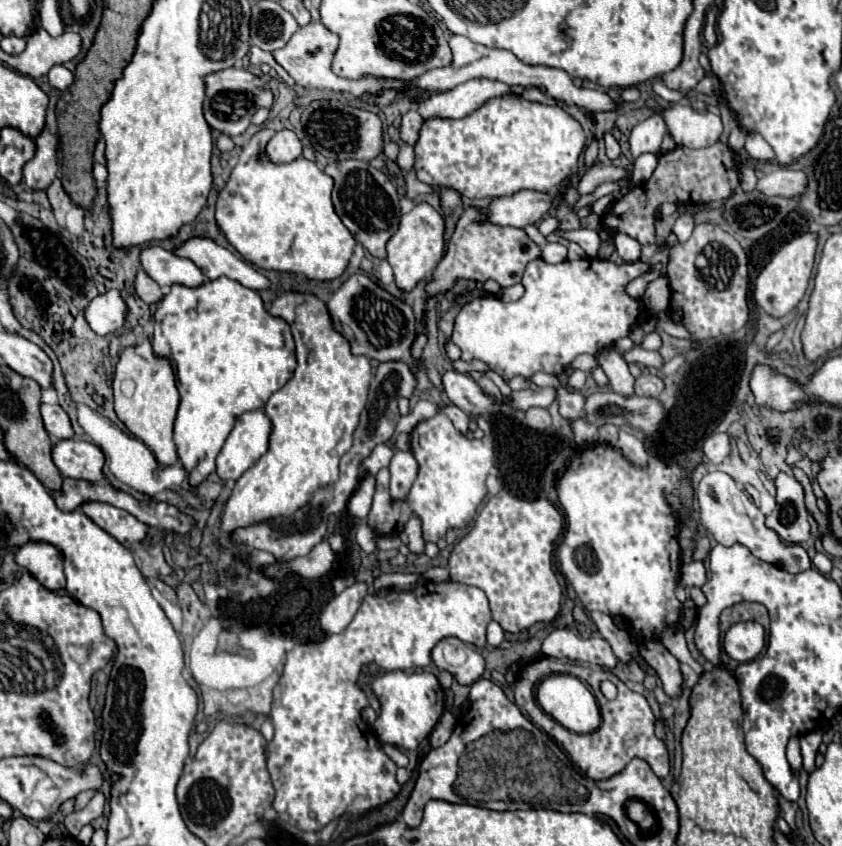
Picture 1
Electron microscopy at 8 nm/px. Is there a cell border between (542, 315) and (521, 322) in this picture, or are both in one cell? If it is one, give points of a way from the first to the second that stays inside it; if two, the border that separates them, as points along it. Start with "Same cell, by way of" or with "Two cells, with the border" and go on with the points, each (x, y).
Same cell, by way of (529, 314)

